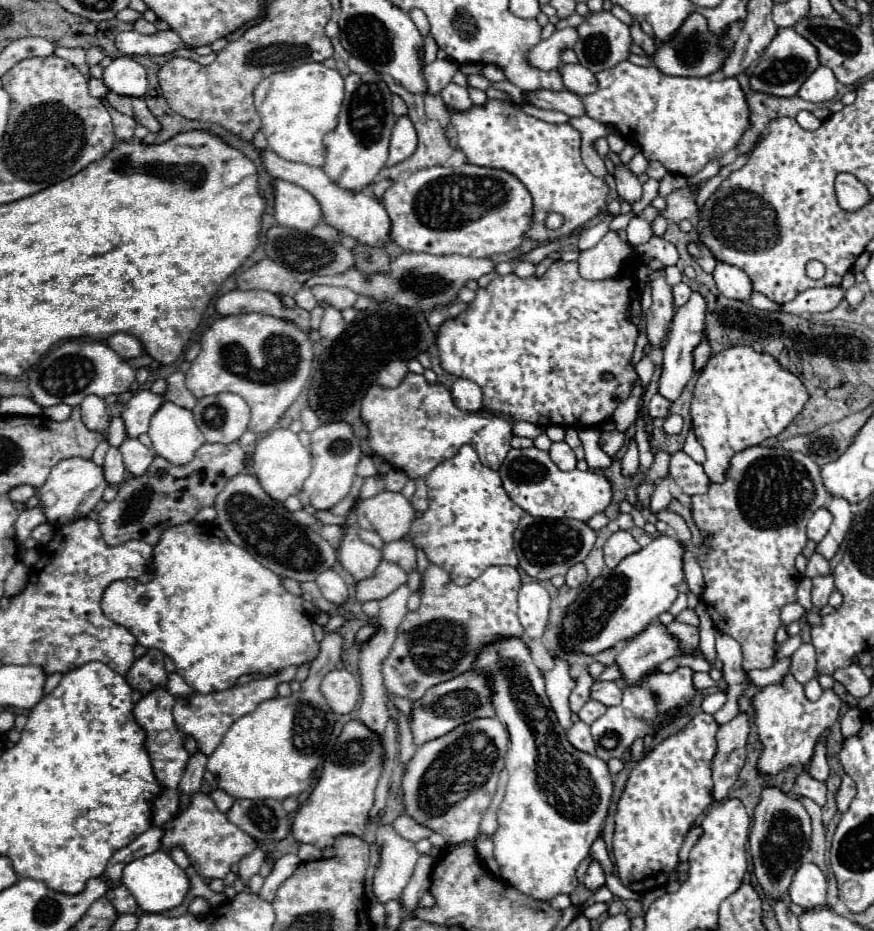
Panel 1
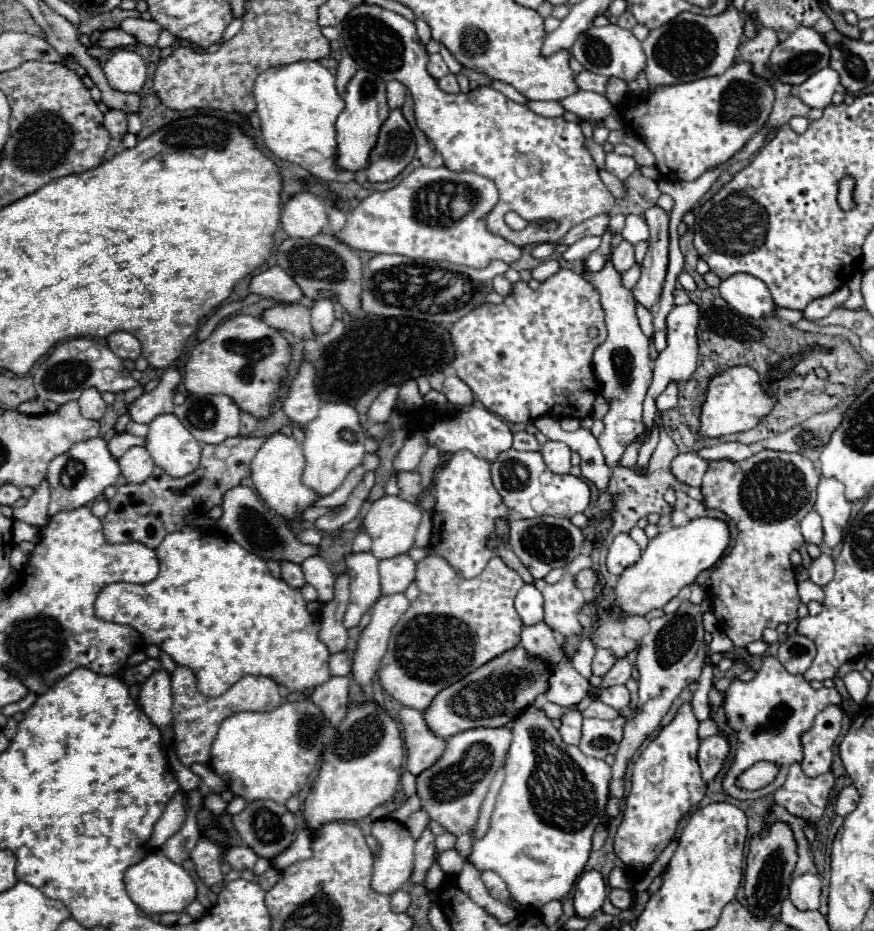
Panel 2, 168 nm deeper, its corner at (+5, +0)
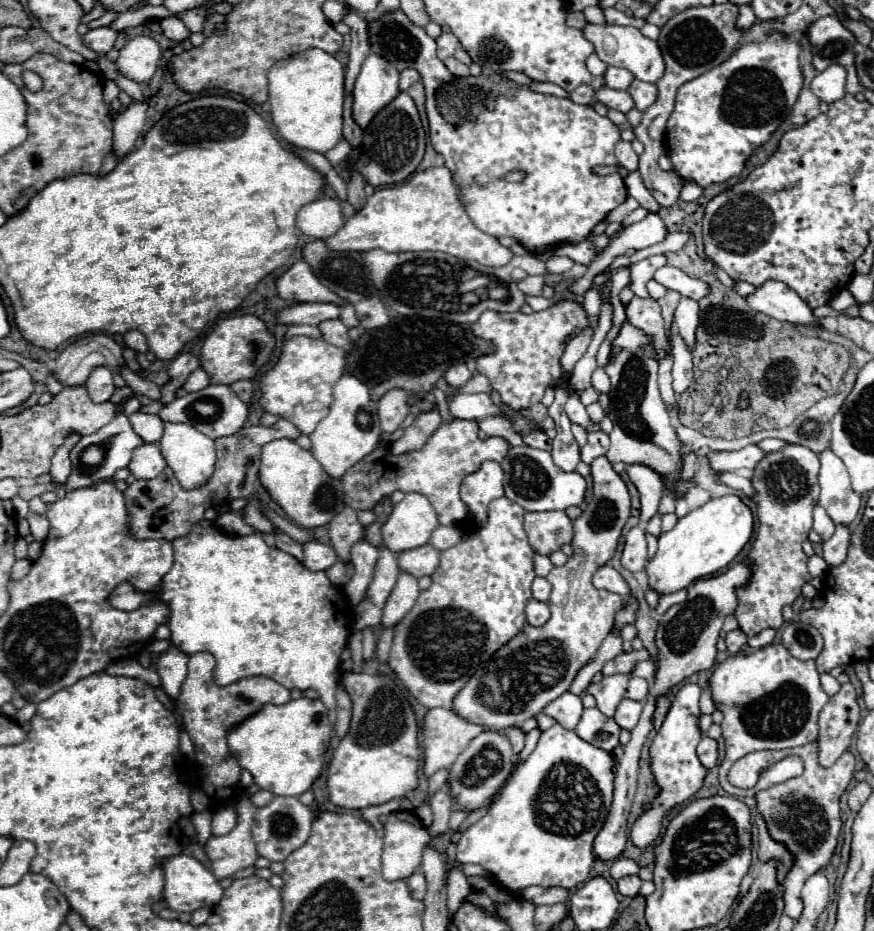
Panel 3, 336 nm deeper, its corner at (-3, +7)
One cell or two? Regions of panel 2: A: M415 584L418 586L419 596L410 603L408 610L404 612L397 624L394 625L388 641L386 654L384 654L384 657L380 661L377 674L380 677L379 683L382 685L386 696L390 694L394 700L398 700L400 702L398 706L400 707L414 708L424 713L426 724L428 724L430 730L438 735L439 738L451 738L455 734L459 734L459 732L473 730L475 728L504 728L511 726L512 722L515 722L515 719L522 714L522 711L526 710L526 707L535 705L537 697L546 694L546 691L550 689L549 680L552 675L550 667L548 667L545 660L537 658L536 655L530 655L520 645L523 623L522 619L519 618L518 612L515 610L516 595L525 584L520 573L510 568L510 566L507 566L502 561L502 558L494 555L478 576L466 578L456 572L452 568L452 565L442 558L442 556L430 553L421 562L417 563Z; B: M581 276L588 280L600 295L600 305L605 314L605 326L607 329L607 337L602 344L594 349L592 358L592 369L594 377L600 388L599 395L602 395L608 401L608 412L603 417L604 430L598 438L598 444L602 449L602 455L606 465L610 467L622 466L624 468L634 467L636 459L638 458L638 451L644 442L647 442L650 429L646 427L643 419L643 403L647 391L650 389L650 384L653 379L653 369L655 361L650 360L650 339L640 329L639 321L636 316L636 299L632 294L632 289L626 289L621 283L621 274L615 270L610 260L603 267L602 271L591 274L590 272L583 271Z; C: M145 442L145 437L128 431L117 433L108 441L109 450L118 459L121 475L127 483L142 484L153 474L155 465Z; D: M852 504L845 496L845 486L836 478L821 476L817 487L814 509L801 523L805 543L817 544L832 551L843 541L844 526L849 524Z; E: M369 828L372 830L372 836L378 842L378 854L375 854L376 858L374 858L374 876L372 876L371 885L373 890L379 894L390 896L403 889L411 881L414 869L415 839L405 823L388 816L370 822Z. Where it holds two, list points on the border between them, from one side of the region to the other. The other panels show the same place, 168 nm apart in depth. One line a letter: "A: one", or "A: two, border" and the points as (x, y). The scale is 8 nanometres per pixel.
A: two, border (519, 645), (500, 653), (464, 677), (444, 687), (433, 698), (424, 712)
B: two, border (648, 434), (642, 434), (632, 441), (623, 451), (618, 464)
C: two, border (144, 446), (135, 445), (130, 447), (118, 459)
D: two, border (813, 510), (821, 518), (822, 544), (824, 547)
E: one

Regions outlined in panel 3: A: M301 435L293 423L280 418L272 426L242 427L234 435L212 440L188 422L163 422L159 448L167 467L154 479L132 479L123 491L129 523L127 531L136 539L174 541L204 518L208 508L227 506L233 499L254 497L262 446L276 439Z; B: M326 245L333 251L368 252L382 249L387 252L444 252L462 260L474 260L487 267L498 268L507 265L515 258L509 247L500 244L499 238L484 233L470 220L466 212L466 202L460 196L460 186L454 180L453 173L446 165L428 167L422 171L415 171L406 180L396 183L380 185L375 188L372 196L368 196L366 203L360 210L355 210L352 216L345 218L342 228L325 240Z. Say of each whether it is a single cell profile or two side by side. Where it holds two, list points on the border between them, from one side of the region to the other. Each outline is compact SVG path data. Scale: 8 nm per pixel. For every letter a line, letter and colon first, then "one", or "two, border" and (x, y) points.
A: two, border (215, 440), (213, 470), (199, 486), (188, 489), (183, 487), (167, 467)
B: one

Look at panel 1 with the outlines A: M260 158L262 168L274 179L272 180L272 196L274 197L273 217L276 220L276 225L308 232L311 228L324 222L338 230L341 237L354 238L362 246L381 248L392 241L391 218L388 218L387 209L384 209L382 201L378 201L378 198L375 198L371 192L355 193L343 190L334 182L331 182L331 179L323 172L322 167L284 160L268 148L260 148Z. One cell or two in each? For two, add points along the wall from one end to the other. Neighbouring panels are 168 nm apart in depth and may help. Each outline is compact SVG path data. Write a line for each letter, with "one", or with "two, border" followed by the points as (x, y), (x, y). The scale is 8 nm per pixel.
A: two, border (274, 179), (277, 177), (286, 179), (305, 189), (319, 204), (323, 221)

